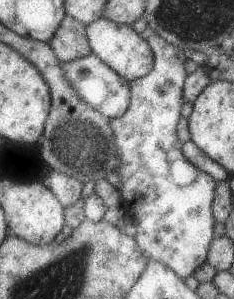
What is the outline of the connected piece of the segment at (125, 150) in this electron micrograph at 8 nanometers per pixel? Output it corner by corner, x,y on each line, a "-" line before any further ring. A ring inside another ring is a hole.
155,32
146,40
153,52
153,69
142,78
129,82
128,111
118,118
110,118
120,161
117,173
121,178
121,186
118,190
124,215
136,226
135,239
147,261
157,260
164,263
185,280
189,275
193,275
197,267
208,261
208,251
215,237
213,227
216,219
212,212
212,203
217,181
187,161
182,152
184,143
177,136
177,123
181,119
181,107
184,103
182,89
189,74
184,64
189,58
188,54
165,41

